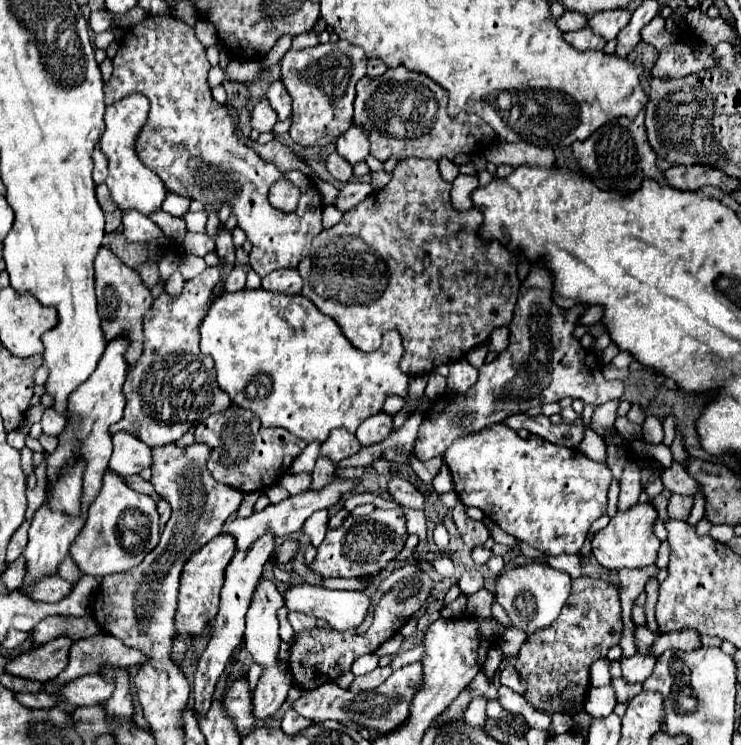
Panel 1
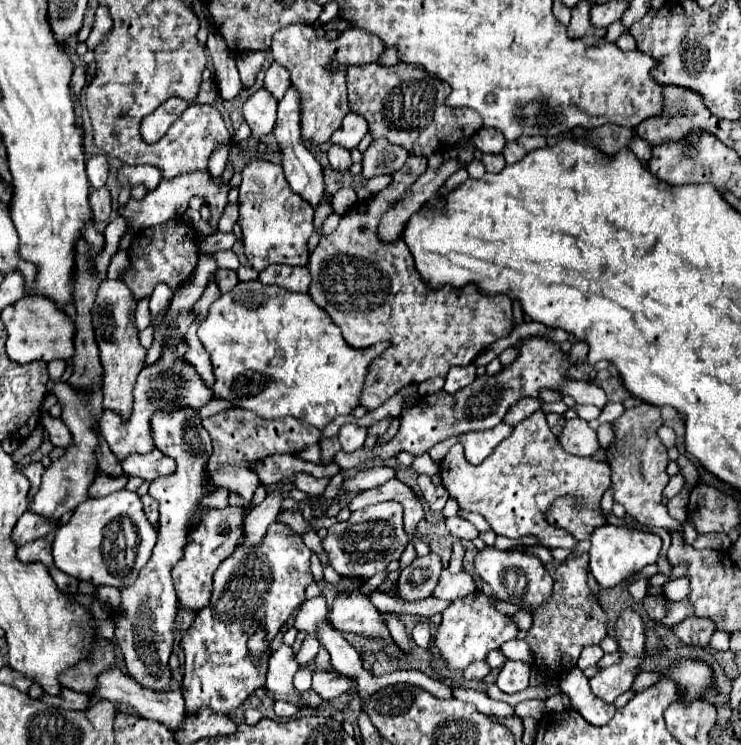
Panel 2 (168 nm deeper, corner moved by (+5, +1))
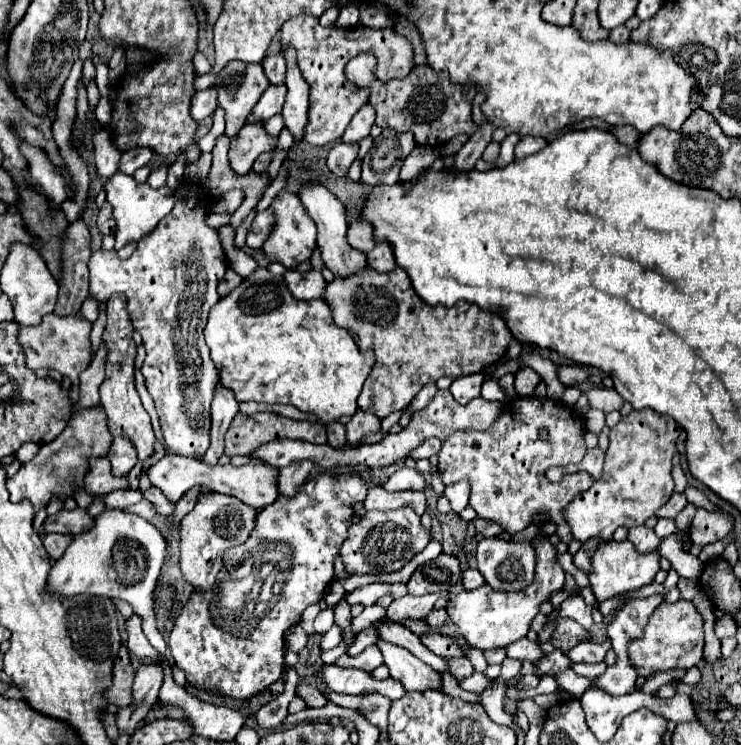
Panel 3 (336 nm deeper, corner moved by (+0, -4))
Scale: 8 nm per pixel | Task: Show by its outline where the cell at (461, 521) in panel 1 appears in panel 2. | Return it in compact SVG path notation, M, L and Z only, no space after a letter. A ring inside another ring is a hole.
M453 516L453 518L447 518L447 528L451 530L451 534L459 540L473 540L479 536L479 530L469 524L467 520L459 518L459 516Z

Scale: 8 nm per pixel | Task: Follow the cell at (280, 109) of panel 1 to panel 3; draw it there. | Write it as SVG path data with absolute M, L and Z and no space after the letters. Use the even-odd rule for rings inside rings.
M282 53L268 55L262 61L262 67L264 67L264 73L266 73L266 77L268 77L268 81L272 85L284 85L284 79L286 79L286 61L284 61Z

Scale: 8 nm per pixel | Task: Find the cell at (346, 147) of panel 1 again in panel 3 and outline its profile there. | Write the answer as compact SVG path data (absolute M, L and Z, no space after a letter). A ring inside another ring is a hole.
M362 105L358 109L358 113L352 117L350 125L346 127L342 141L344 143L360 143L364 137L370 135L374 119L376 119L376 111L370 105Z

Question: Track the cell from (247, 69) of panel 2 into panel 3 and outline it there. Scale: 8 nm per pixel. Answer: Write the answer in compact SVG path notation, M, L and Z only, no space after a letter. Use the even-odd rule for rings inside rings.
M228 63L216 79L218 103L226 109L226 137L236 139L252 107L258 103L270 81L260 63Z

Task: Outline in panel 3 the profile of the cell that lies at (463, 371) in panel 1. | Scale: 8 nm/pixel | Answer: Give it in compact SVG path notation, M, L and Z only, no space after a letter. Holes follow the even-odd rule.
M482 373L458 377L458 379L454 379L452 385L450 385L450 393L454 395L454 399L456 399L460 405L466 405L468 401L472 401L474 397L480 395L482 381L484 381L484 375L482 375Z

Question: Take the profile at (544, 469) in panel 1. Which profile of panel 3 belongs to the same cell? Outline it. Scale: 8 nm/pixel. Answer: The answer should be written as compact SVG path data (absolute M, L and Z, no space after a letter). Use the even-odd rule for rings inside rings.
M518 397L510 403L506 403L502 415L498 417L498 421L488 429L488 431L456 431L454 435L450 435L444 443L442 449L438 453L438 473L444 481L444 485L456 483L466 479L472 487L470 493L470 507L478 513L480 519L498 523L508 535L514 535L522 529L526 529L534 515L542 513L548 517L550 523L556 525L556 535L560 537L562 543L570 543L572 541L572 533L562 517L562 507L566 507L566 503L586 491L594 479L590 479L590 475L586 475L586 471L578 471L578 473L566 473L558 483L550 483L546 479L546 469L552 465L576 465L582 461L584 453L586 453L586 445L584 445L584 419L570 407L566 405L558 405L552 399L536 399L536 397ZM538 427L546 427L548 429L548 439L538 439Z

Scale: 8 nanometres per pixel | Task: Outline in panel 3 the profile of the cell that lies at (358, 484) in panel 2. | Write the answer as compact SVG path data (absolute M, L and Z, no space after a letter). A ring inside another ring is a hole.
M402 467L396 473L392 473L388 477L388 481L382 483L382 487L386 491L406 491L406 489L414 489L414 491L422 491L426 487L426 479L420 471L416 469L408 469Z

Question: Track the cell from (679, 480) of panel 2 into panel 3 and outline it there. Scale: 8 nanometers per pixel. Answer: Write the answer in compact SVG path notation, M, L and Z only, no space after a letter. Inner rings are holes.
M672 493L672 497L668 499L668 503L658 511L658 517L668 517L668 519L674 519L684 507L688 505L684 493Z

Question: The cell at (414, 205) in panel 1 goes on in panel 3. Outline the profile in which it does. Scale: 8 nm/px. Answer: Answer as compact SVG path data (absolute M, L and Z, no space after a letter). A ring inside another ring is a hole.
M366 265L350 277L336 275L334 281L330 281L324 289L324 301L332 311L334 323L352 329L358 335L358 349L362 353L366 349L374 349L376 353L376 365L364 383L358 403L362 401L362 407L374 409L370 413L378 415L380 419L388 417L390 413L402 411L426 383L432 383L440 377L454 379L470 373L480 373L484 367L498 363L498 359L502 359L502 355L506 353L508 343L512 341L512 333L506 327L506 321L492 311L480 309L478 305L472 305L468 301L458 301L452 307L426 305L414 291L410 277L402 267L396 267L390 273L378 273Z

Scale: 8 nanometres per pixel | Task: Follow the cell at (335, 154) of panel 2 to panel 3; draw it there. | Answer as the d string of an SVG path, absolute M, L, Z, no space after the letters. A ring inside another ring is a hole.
M336 143L330 153L328 153L328 169L334 175L344 177L350 169L350 165L354 163L358 155L358 145L356 143Z

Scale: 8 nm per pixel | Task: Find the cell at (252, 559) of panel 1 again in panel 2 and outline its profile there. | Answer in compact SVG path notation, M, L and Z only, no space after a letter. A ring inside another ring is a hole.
M267 492L267 498L245 516L245 546L257 546L261 542L267 526L277 518L281 502L281 492Z

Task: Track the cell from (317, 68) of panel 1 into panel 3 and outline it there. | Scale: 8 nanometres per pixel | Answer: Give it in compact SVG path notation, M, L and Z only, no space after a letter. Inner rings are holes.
M298 15L284 23L280 31L280 45L282 53L286 51L286 47L296 49L300 71L310 85L310 111L304 133L304 139L310 145L338 143L354 113L368 101L366 91L352 87L344 75L344 67L354 55L364 51L374 53L380 61L380 81L402 79L412 69L412 47L408 39L394 33L394 29L368 29L362 25L350 29L322 27L312 15Z

